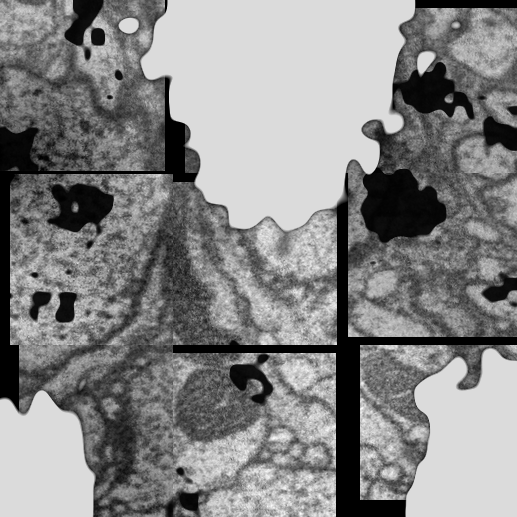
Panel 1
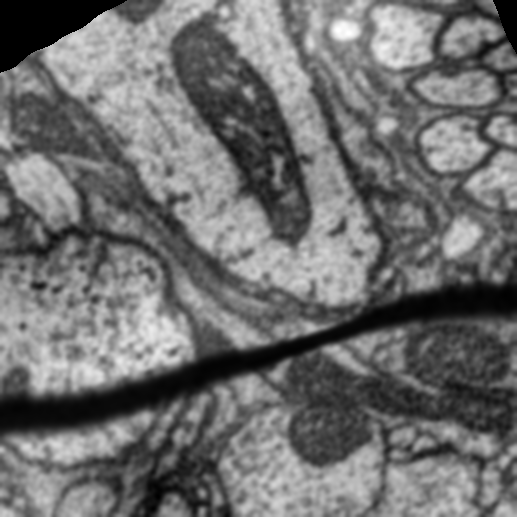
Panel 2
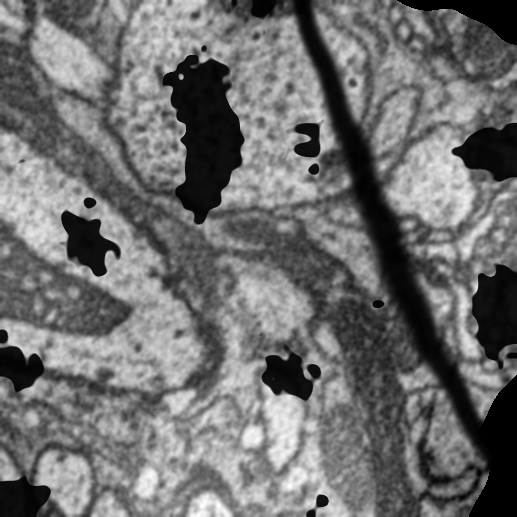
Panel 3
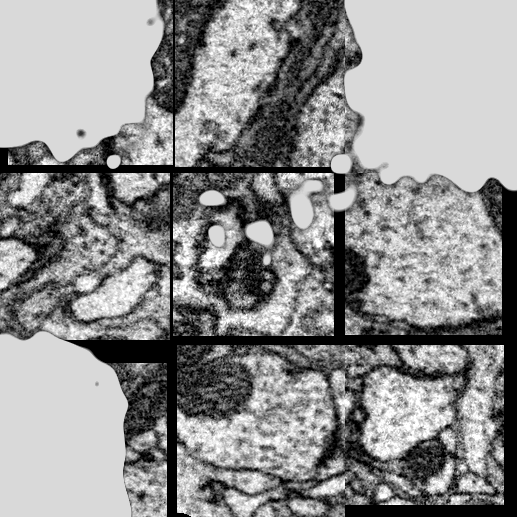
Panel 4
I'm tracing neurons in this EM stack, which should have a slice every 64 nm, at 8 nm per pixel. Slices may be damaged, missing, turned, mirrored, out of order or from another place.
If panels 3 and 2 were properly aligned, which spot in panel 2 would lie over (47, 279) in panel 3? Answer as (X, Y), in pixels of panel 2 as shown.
(246, 152)

